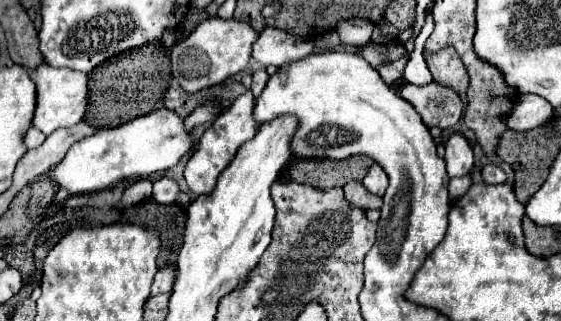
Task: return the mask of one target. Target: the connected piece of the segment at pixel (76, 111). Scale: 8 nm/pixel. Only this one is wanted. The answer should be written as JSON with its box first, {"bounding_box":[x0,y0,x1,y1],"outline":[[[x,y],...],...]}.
{"bounding_box":[27,63,87,135],"outline":[[[45,63],[39,65],[39,69],[27,69],[27,73],[37,87],[37,107],[33,115],[33,127],[43,131],[45,135],[51,135],[55,129],[71,127],[83,119],[87,105],[87,73],[73,71],[69,67],[55,69]]]}

